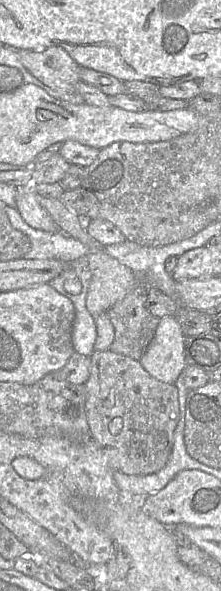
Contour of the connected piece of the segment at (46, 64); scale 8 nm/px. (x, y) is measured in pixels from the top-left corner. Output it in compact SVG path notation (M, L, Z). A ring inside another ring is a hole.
M59 46L44 50L19 50L20 61L39 81L51 89L75 92L80 66Z

